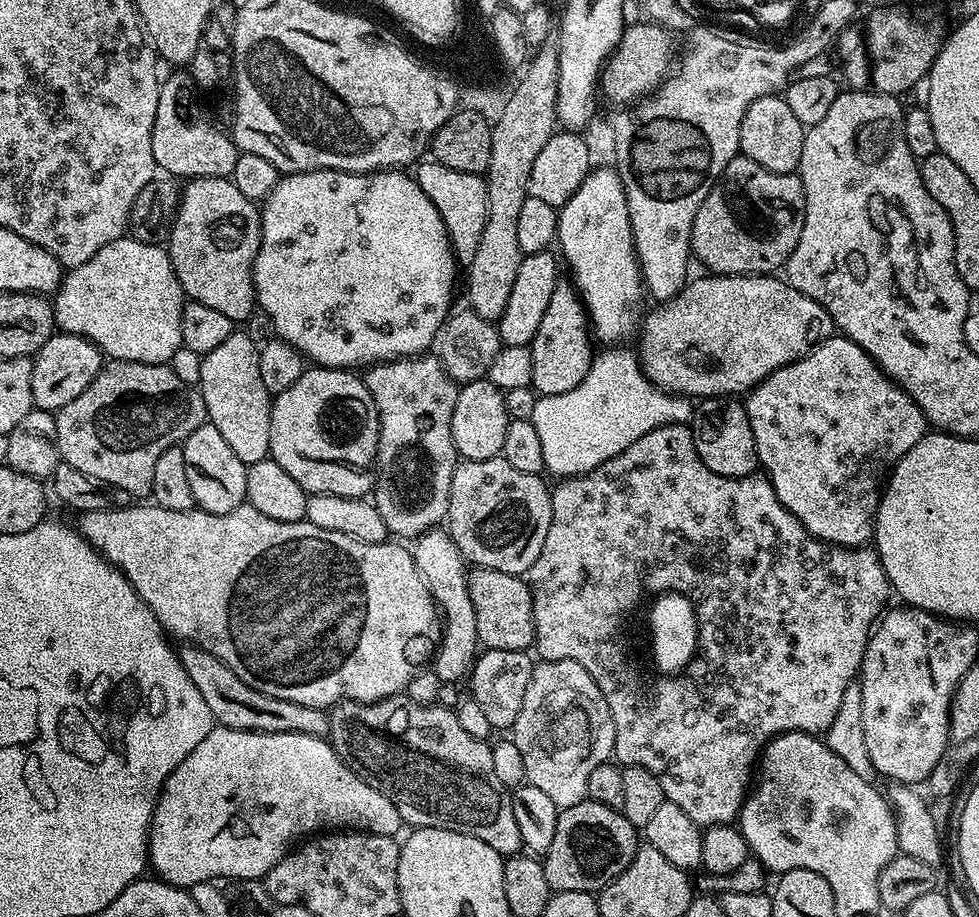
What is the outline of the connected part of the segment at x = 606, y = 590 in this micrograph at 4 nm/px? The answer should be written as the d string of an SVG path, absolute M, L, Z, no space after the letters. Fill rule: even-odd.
M688 424L658 426L650 430L650 434L642 434L638 442L626 446L622 454L614 454L614 458L602 462L602 466L581 476L561 479L557 484L560 485L551 489L552 517L550 530L546 530L546 542L542 542L542 554L534 558L534 566L530 566L526 573L534 610L535 655L540 655L541 661L578 662L578 666L582 666L582 670L586 670L586 674L590 674L594 682L598 682L598 690L602 690L614 718L614 756L621 765L633 764L650 770L650 774L660 779L664 799L674 802L674 806L680 807L695 824L731 825L739 817L740 807L749 795L754 769L765 746L783 732L805 732L811 736L820 736L827 733L834 722L846 690L857 679L868 637L872 635L874 625L889 603L888 575L879 554L872 546L842 548L814 539L802 526L802 522L798 522L798 518L794 518L794 514L790 514L790 510L786 510L786 506L778 502L774 486L763 474L742 478L726 478L722 474L714 474L714 470L710 470L710 466L706 466L706 462L698 458L698 450L694 446L692 430ZM670 592L679 592L696 608L696 629L700 635L698 651L687 668L679 674L647 676L646 673L639 672L635 662L628 657L628 648L624 645L624 616L630 615L644 599L647 601Z

